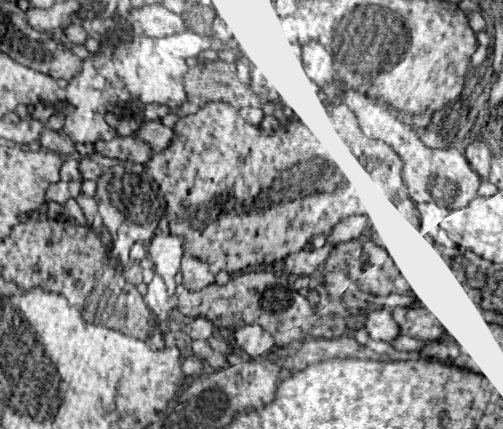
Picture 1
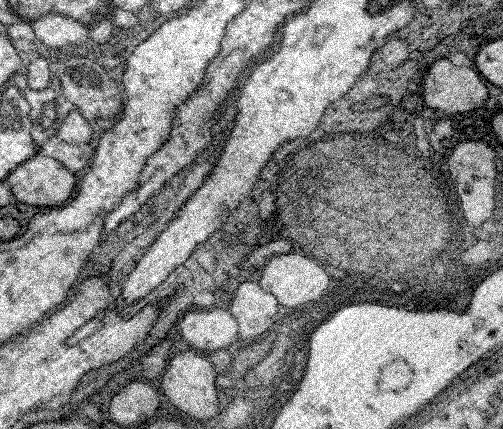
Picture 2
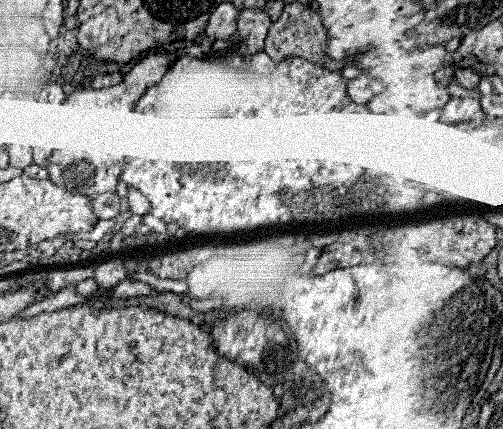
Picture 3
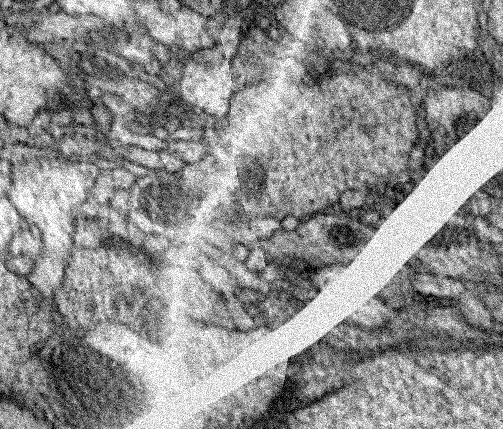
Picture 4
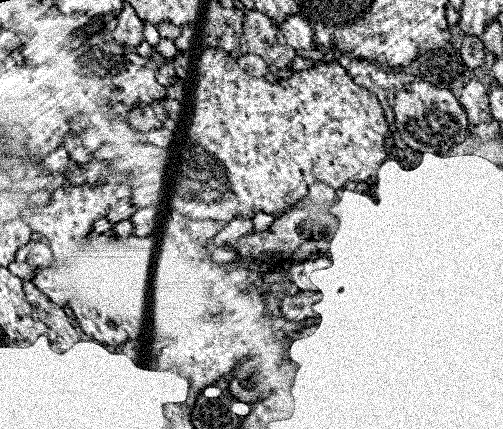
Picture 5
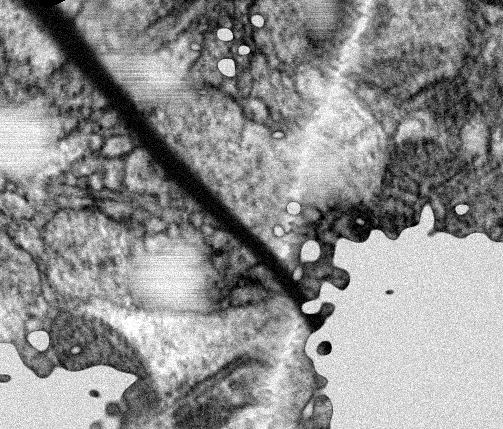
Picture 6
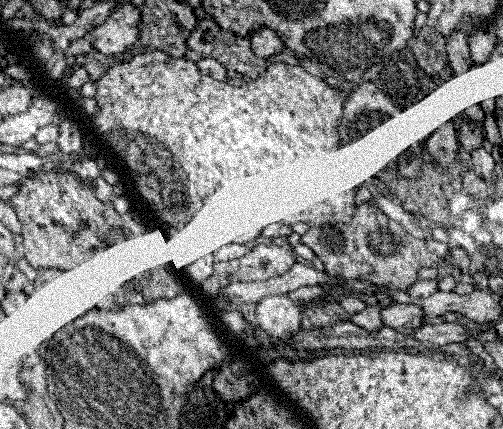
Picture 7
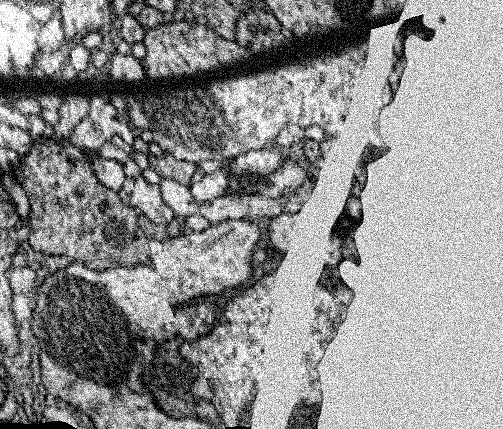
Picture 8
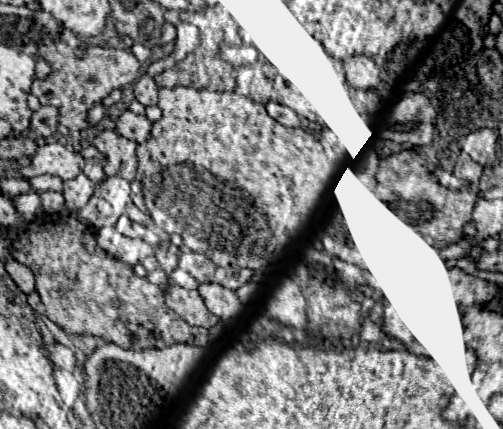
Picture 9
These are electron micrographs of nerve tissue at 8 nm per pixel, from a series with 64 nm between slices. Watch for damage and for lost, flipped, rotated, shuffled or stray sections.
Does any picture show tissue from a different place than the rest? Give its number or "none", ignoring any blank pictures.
2

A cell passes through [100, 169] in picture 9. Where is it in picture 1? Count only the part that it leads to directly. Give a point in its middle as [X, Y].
[91, 171]

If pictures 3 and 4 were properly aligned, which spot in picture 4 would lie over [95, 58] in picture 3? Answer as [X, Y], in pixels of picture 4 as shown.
[458, 57]

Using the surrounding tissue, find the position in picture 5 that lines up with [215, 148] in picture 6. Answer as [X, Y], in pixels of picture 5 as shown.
[224, 103]

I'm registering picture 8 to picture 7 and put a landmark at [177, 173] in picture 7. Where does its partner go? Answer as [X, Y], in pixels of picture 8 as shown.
[215, 120]

